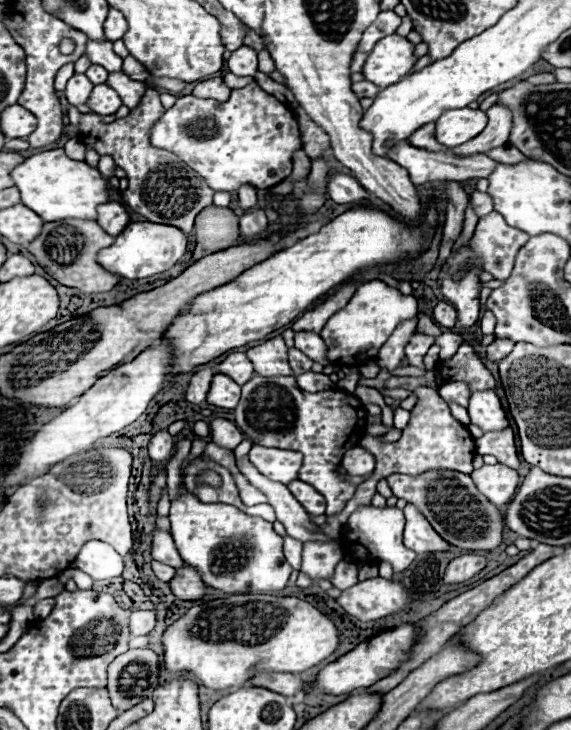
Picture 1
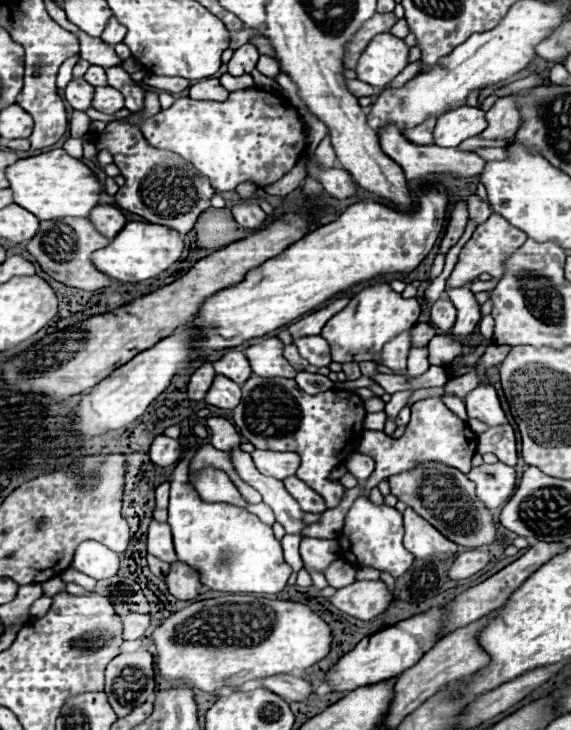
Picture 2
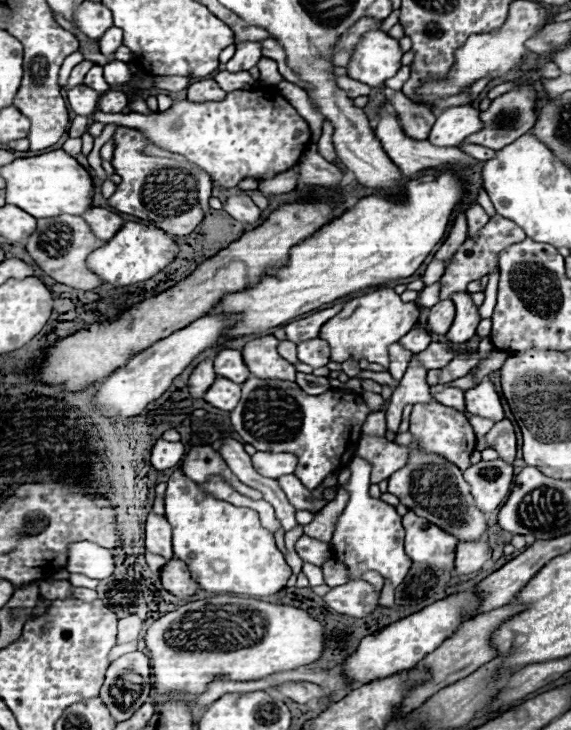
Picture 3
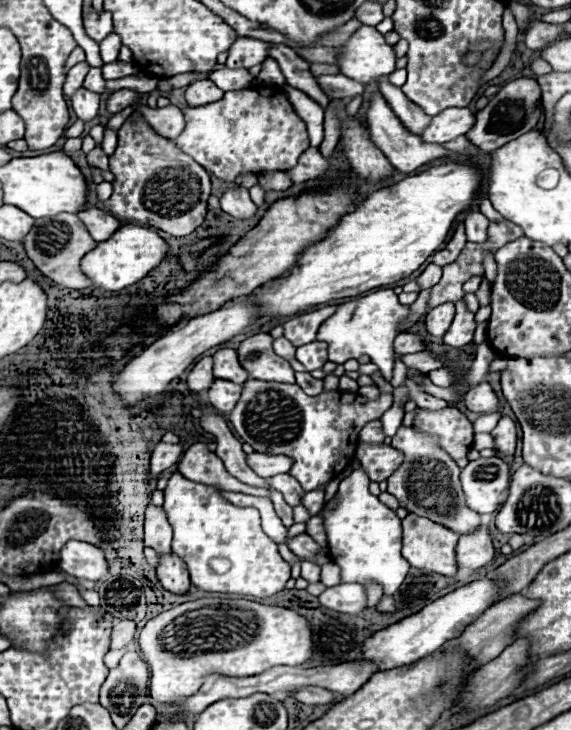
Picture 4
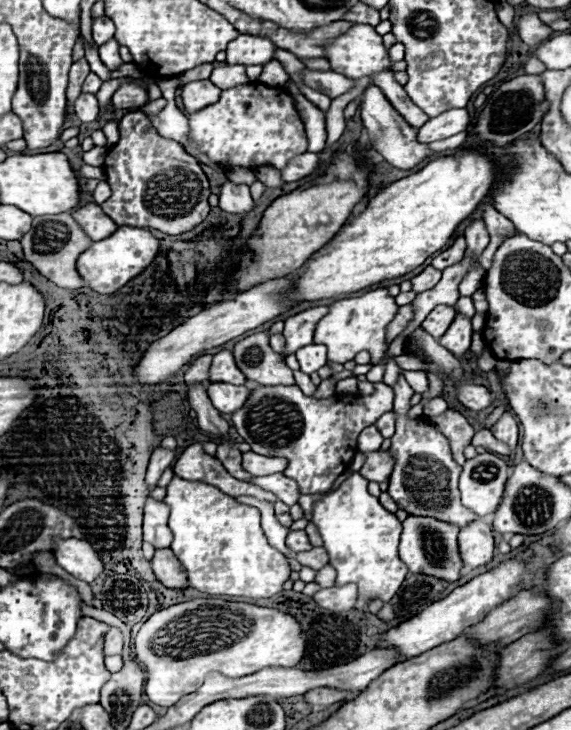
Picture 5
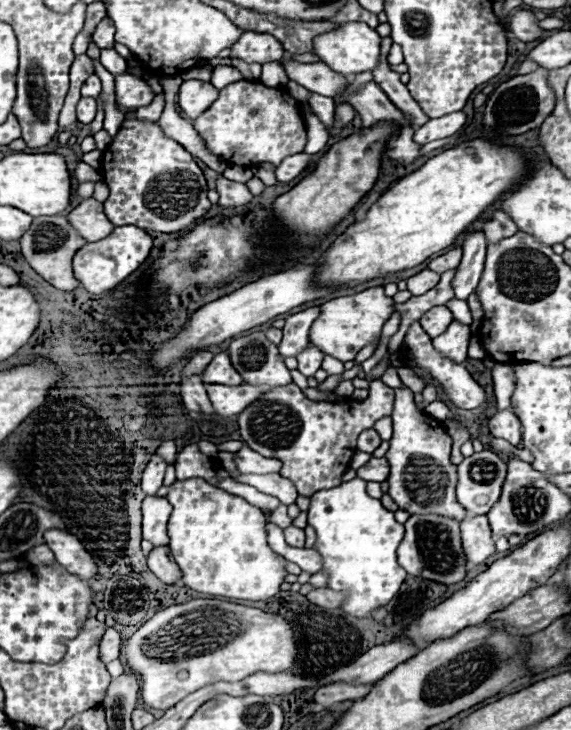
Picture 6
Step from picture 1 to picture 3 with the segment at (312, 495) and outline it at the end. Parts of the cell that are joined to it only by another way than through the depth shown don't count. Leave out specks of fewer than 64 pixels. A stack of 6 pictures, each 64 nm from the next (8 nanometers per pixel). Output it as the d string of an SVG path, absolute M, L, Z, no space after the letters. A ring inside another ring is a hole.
M292 474L292 476L280 476L278 478L280 488L284 490L284 494L288 496L290 504L294 504L296 510L310 510L310 512L318 512L326 502L324 500L312 500L310 490L306 490L302 486L302 482Z

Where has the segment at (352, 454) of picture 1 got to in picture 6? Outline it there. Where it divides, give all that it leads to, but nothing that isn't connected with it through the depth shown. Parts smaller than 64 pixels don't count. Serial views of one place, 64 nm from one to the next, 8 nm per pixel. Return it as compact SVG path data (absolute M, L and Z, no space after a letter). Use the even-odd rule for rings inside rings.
M354 478L340 486L316 492L310 498L308 526L316 530L314 550L322 554L322 570L328 574L328 588L348 592L342 612L358 620L370 618L374 610L386 606L406 580L406 570L396 562L396 548L404 540L404 526L394 520L380 500L366 494L366 482Z

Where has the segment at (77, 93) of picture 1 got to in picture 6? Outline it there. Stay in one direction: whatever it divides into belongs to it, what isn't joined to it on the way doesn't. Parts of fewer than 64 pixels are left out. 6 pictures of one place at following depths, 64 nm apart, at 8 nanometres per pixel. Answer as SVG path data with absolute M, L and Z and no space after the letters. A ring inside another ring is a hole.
M80 98L76 112L78 112L78 122L90 124L96 116L96 98Z

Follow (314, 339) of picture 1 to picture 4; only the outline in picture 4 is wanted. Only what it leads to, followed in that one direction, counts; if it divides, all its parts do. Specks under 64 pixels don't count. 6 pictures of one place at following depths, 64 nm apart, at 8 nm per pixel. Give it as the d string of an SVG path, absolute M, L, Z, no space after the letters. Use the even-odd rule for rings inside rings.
M314 342L314 344L304 344L304 346L296 348L296 360L304 364L306 372L320 370L320 368L328 362L326 344L322 344L322 342Z

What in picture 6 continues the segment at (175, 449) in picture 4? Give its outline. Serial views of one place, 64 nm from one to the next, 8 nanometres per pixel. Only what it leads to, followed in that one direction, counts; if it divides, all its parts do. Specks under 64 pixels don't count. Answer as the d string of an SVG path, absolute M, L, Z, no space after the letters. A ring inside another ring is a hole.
M154 454L152 460L148 462L144 474L142 474L142 490L148 494L148 496L154 496L158 492L158 488L162 486L162 480L164 480L164 470L166 470L166 462Z

